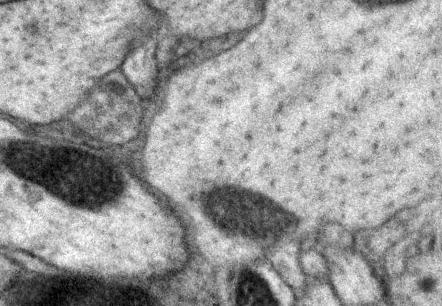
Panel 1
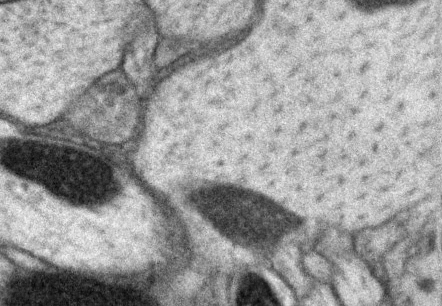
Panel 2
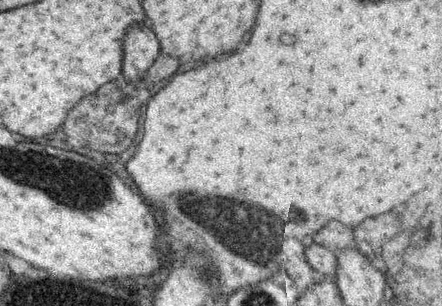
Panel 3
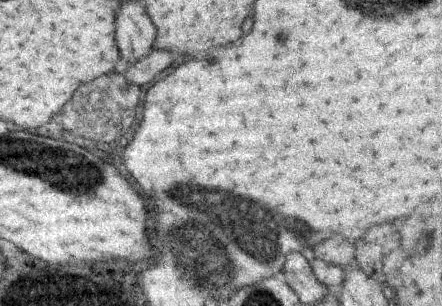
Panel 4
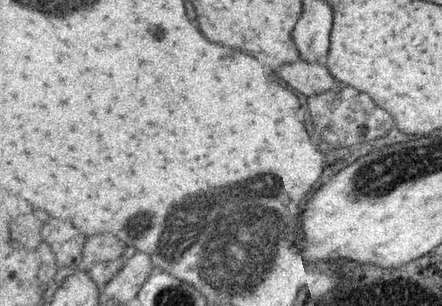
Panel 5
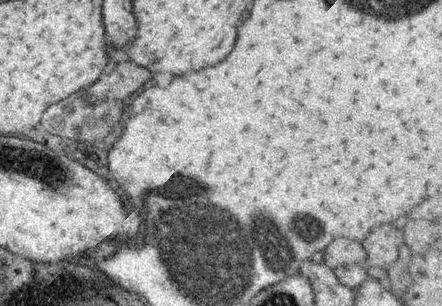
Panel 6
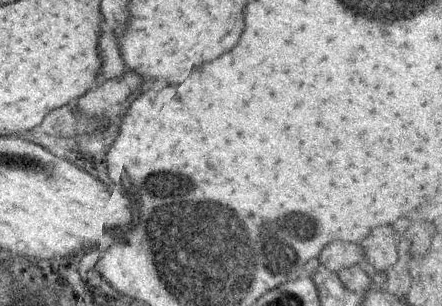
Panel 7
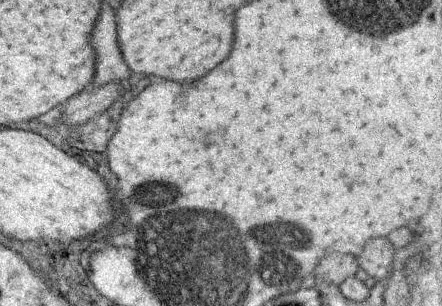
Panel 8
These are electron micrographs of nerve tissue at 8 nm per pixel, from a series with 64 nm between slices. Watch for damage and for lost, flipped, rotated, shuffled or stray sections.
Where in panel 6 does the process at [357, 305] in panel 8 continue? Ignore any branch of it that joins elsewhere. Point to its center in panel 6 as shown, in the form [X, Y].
[327, 293]

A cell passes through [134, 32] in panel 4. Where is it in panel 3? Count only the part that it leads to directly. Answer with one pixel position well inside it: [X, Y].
[139, 48]

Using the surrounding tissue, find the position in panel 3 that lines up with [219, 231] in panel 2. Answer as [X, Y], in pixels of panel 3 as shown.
[219, 241]

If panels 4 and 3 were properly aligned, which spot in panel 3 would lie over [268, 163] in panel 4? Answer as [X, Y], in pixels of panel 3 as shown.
[268, 173]

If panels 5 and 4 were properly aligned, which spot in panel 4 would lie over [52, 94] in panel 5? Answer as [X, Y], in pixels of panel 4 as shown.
[388, 101]

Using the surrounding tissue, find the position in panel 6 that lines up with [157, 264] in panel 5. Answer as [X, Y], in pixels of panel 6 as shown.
[289, 264]

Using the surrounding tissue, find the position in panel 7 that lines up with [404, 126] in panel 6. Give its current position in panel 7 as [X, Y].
[402, 125]

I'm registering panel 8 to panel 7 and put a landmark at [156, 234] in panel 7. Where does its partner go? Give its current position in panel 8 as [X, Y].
[152, 242]

